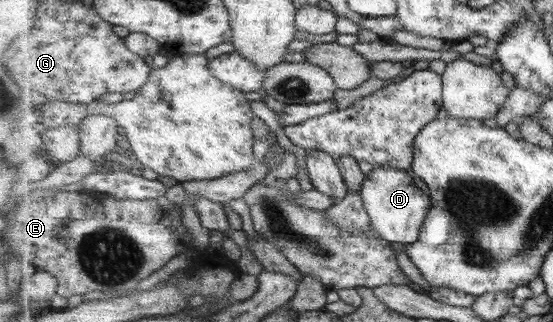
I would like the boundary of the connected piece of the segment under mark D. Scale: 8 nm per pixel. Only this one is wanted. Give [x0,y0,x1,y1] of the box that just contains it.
[361,167,433,244]

